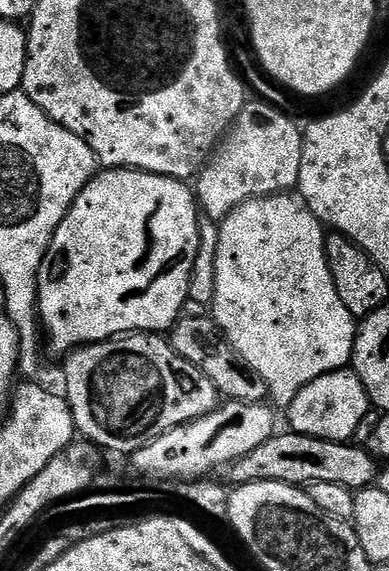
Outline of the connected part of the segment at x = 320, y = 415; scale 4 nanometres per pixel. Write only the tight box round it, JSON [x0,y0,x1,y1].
[286,371,370,443]

